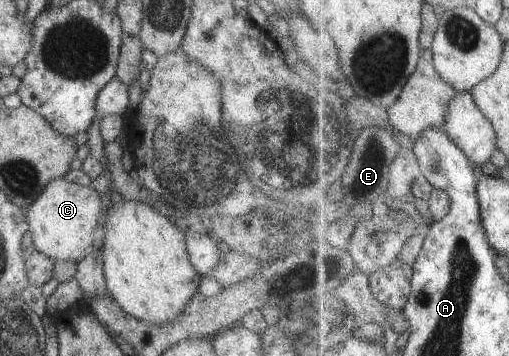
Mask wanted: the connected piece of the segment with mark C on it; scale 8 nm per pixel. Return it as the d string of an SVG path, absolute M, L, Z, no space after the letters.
M64 176L52 179L25 212L32 245L51 260L78 261L79 253L90 250L94 227L104 212L100 197L91 186L68 182Z

